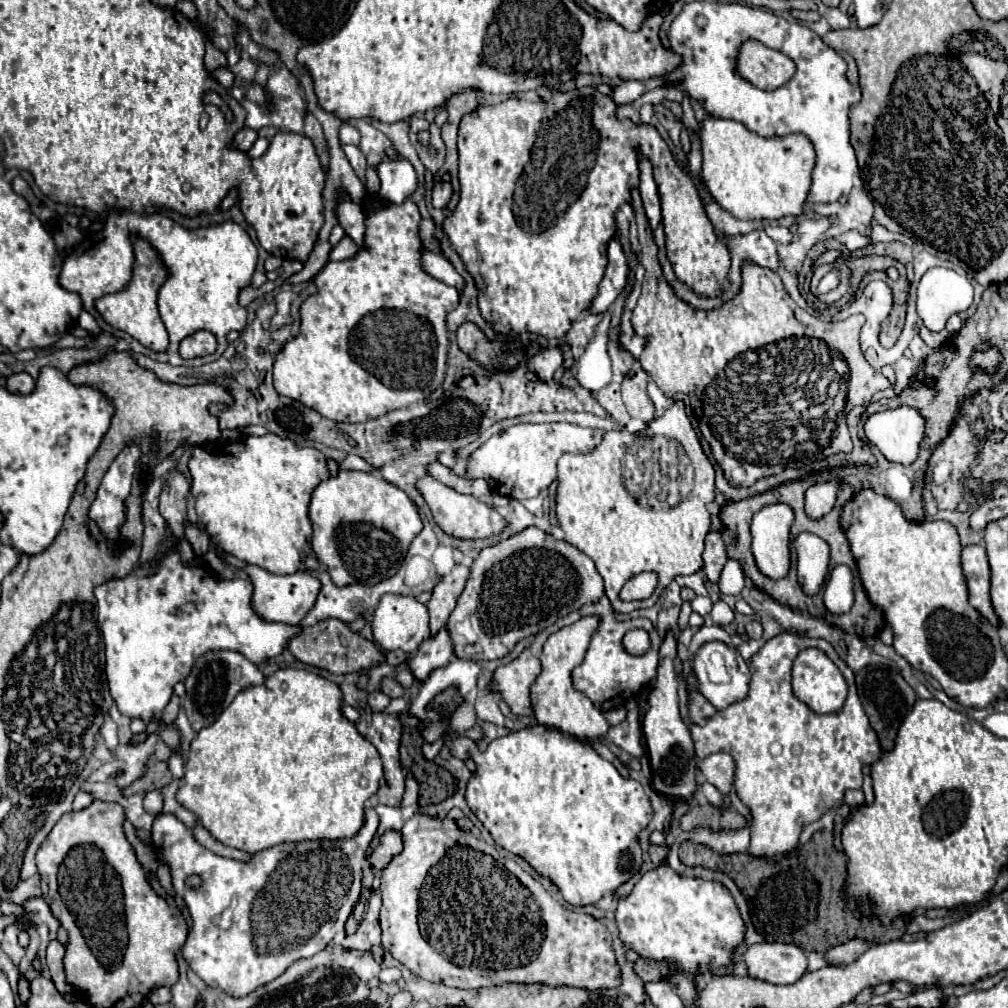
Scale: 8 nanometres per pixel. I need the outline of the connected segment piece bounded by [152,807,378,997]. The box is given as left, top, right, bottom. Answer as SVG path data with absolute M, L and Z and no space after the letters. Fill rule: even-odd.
M372 807L366 809L366 823L352 839L340 839L340 841L302 841L302 843L282 843L276 847L270 847L266 851L260 851L252 857L252 861L242 863L234 859L220 857L206 847L202 847L190 829L184 827L182 821L178 821L172 815L156 815L154 819L154 851L158 853L160 861L170 867L172 887L174 891L184 899L190 917L192 917L192 931L182 947L182 955L188 961L190 969L208 985L208 987L220 987L224 993L232 997L246 997L260 985L266 985L268 981L274 981L280 977L294 961L312 957L320 953L338 931L344 931L344 923L348 915L352 913L354 905L360 897L360 879L362 879L362 861L366 859L366 849L370 847L374 835L378 829L378 815ZM190 875L198 875L202 879L202 885L198 889L192 889L186 885L186 879ZM268 887L268 907L252 907L254 901L260 897L260 893ZM234 905L234 917L232 925L228 929L220 929L220 915L224 909Z

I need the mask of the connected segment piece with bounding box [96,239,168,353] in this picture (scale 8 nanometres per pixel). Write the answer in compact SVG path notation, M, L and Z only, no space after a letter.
M134 239L134 253L136 253L136 265L134 265L134 273L132 273L130 283L118 293L100 297L96 301L96 311L102 315L102 319L108 325L132 335L144 347L158 353L168 347L168 333L166 333L166 327L164 327L164 323L158 315L158 309L156 309L156 293L158 293L160 285L166 281L168 271L162 265L162 261L158 259L158 253L144 239Z

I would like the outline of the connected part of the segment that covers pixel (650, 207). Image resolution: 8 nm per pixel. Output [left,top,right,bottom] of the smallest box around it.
[640,159,662,231]

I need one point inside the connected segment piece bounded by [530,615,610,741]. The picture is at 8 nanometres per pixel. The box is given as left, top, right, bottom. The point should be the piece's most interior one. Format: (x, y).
(555, 702)

